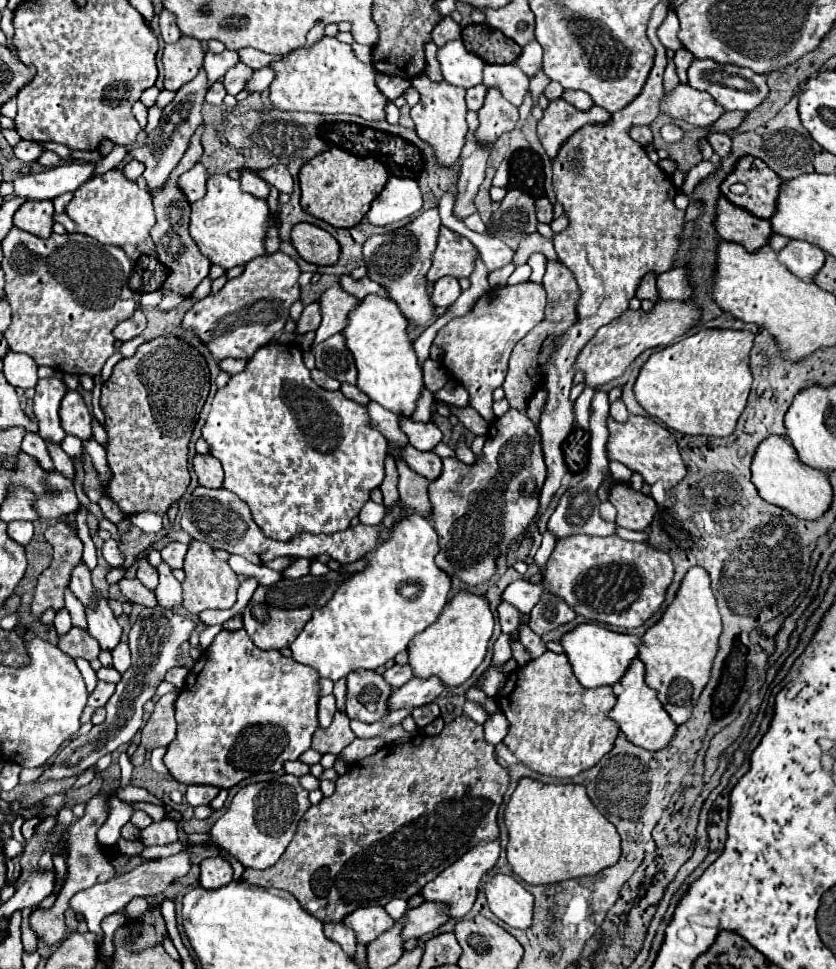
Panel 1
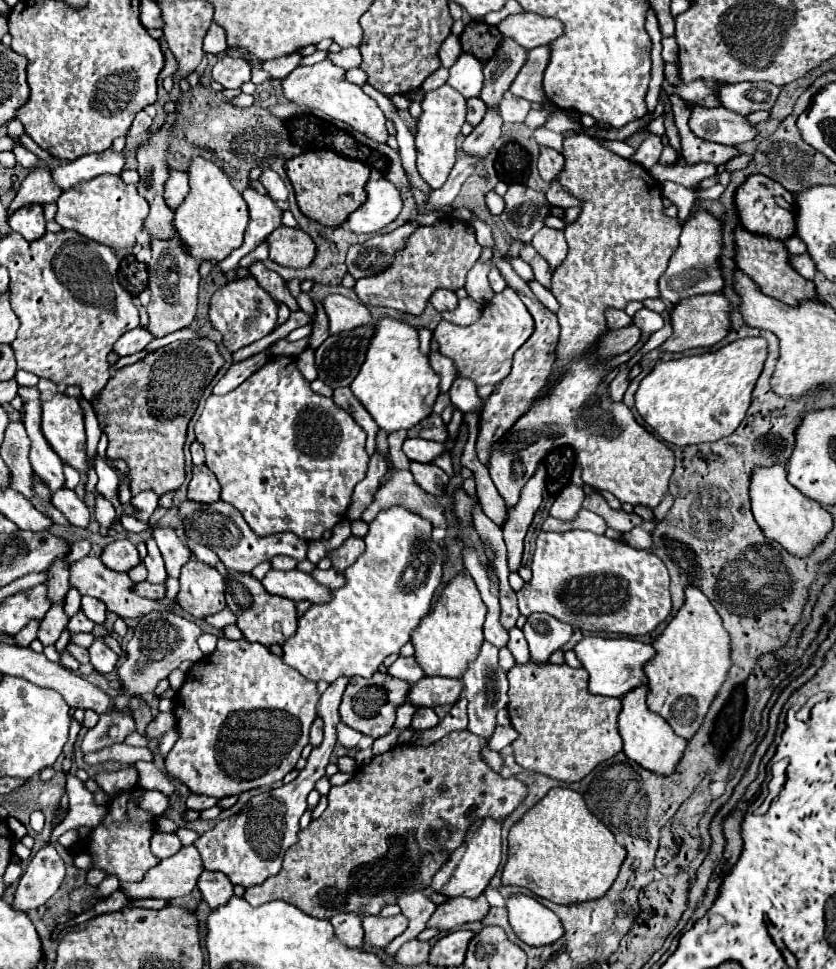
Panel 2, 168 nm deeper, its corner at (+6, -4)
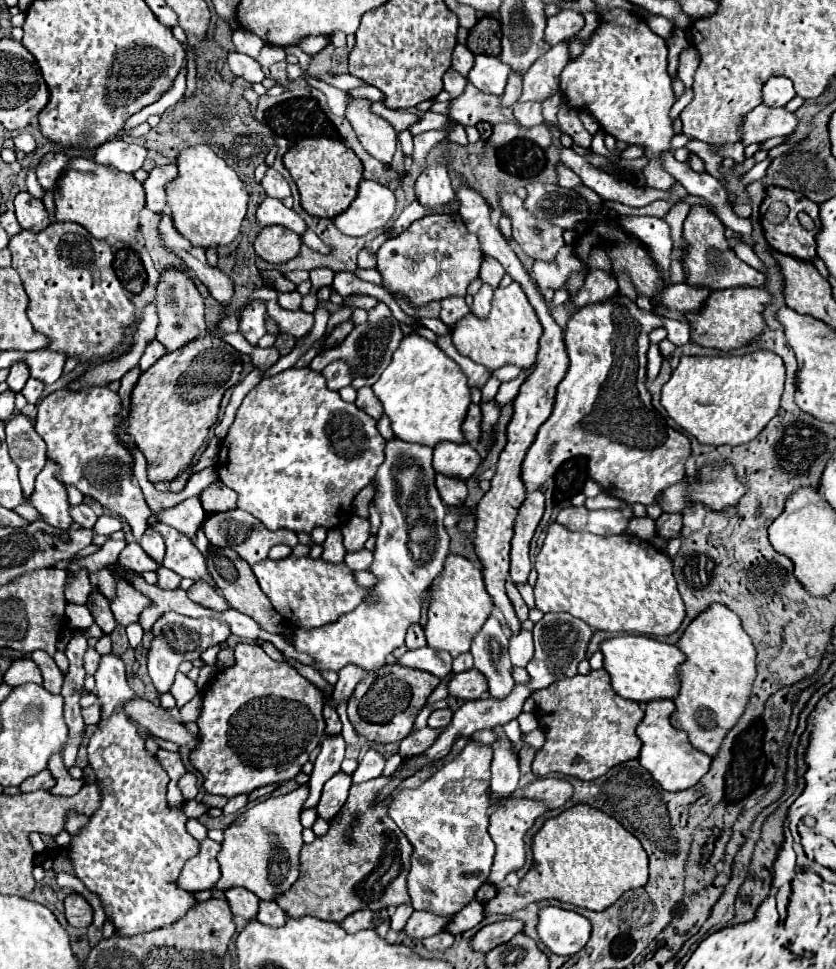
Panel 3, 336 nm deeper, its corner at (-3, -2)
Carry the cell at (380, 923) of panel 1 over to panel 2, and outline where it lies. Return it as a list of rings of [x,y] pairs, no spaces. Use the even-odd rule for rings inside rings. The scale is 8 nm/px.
[[[367,915],[363,919],[363,929],[365,929],[365,943],[375,945],[375,947],[385,947],[389,945],[397,935],[401,935],[407,929],[407,919],[405,915],[397,917],[379,917],[379,915]]]

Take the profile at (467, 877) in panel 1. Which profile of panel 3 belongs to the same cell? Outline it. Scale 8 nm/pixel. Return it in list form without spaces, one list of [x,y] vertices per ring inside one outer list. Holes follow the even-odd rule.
[[[520,799],[520,801],[506,803],[502,809],[496,809],[490,815],[488,833],[490,833],[492,841],[496,843],[496,853],[494,853],[494,863],[492,863],[490,875],[486,879],[488,885],[498,885],[508,873],[518,871],[524,865],[524,855],[526,855],[524,853],[524,833],[532,827],[536,817],[542,815],[544,811],[548,811],[544,805],[538,805],[536,801],[530,801],[530,799]]]

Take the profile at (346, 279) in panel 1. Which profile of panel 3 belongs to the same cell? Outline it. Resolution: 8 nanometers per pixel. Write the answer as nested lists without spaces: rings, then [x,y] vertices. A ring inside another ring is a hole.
[[[458,213],[430,215],[430,217],[414,221],[404,233],[400,233],[398,237],[386,241],[378,249],[378,265],[376,265],[376,269],[382,275],[382,287],[384,289],[388,289],[390,293],[400,293],[412,305],[420,307],[420,305],[428,305],[430,301],[446,299],[446,297],[452,297],[452,295],[462,295],[464,297],[466,287],[478,277],[482,257],[484,255],[482,255],[478,237],[468,231],[468,227],[464,225],[464,219]]]

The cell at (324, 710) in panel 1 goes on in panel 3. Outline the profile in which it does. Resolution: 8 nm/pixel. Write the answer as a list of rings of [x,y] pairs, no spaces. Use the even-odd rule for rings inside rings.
[[[326,735],[322,741],[322,749],[314,761],[314,771],[310,775],[310,797],[304,807],[314,807],[320,801],[322,785],[340,771],[340,763],[344,759],[344,739],[342,735]]]

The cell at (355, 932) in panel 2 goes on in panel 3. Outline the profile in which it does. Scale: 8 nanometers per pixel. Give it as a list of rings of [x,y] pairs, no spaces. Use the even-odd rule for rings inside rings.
[[[364,909],[364,911],[352,913],[352,915],[346,917],[340,925],[342,925],[348,933],[356,933],[356,931],[360,931],[360,929],[374,929],[380,937],[384,937],[386,931],[390,929],[390,919],[388,919],[386,909],[382,909],[382,911]]]

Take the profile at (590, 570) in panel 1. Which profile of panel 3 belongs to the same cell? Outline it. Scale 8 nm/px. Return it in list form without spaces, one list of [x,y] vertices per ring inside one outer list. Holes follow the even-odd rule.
[[[552,523],[544,545],[536,557],[538,581],[534,585],[536,609],[542,613],[548,611],[566,611],[572,617],[586,621],[592,629],[612,631],[612,633],[640,633],[664,637],[674,633],[684,619],[684,601],[676,589],[676,579],[672,575],[672,561],[668,555],[658,551],[652,543],[638,537],[622,535],[594,535],[582,531],[568,531],[566,527]]]

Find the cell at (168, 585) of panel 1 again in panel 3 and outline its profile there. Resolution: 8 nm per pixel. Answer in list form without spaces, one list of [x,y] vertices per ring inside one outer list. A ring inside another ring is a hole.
[[[146,529],[140,545],[142,545],[142,549],[144,549],[146,553],[150,553],[150,557],[152,557],[156,563],[162,565],[164,555],[166,555],[166,549],[164,549],[164,541],[162,541],[162,537],[160,537],[158,533],[154,533],[152,529]]]

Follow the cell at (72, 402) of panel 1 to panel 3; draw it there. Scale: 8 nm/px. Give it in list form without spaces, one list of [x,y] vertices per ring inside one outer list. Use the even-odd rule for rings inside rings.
[[[88,387],[78,391],[60,389],[40,401],[34,427],[48,445],[48,459],[62,467],[60,481],[66,485],[76,485],[84,495],[122,515],[130,523],[134,539],[140,543],[152,511],[144,501],[140,485],[132,477],[124,477],[122,481],[120,467],[114,461],[114,457],[118,457],[120,461],[132,465],[130,453],[116,441],[116,407],[118,411],[122,409],[120,397],[108,387]]]

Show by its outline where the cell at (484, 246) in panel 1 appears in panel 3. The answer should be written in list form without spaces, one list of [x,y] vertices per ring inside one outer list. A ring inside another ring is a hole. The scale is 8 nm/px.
[[[484,283],[480,287],[480,291],[474,295],[474,305],[472,305],[472,313],[478,315],[478,317],[484,317],[490,307],[492,307],[492,295],[494,295],[494,287]]]

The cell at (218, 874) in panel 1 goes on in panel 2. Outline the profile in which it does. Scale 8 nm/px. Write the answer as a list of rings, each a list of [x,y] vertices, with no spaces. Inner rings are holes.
[[[203,871],[199,877],[199,891],[203,899],[209,903],[209,907],[217,909],[233,897],[233,883],[223,875],[223,873],[213,873],[213,871]]]

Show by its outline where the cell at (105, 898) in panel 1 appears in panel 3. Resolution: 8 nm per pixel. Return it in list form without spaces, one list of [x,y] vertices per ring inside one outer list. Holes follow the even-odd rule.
[[[204,839],[200,843],[198,855],[190,857],[180,871],[176,885],[188,893],[212,889],[220,877],[220,867],[216,855],[220,851],[220,843]]]

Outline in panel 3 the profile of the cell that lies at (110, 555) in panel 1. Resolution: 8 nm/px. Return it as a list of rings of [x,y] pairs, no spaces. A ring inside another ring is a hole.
[[[128,543],[124,547],[124,551],[120,553],[120,565],[128,571],[134,573],[144,573],[144,571],[156,571],[160,565],[156,561],[152,561],[146,551],[138,545],[138,543]]]

